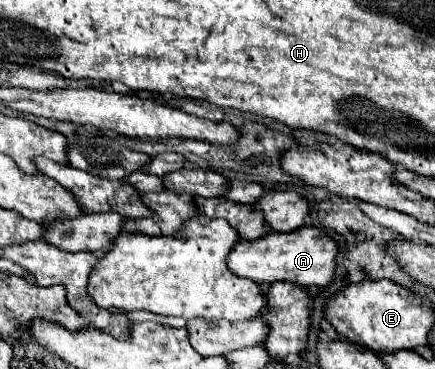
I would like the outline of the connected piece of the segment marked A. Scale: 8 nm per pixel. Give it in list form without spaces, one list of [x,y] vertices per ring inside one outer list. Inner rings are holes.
[[[301,226],[293,232],[269,232],[259,240],[239,240],[235,252],[229,256],[229,268],[243,278],[255,280],[259,284],[273,284],[273,282],[295,282],[301,286],[327,286],[335,280],[335,258],[339,254],[337,242],[319,226]]]

